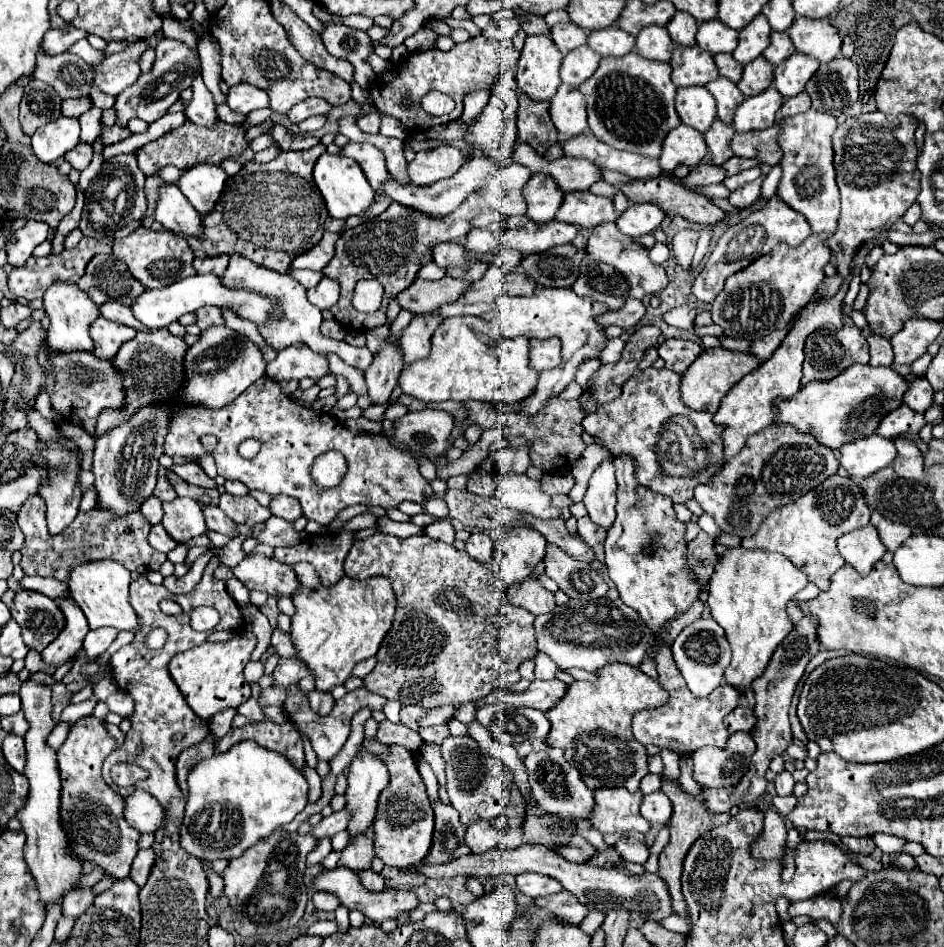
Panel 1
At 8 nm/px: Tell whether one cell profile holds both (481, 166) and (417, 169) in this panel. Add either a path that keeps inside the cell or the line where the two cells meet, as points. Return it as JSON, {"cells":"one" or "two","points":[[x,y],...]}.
{"cells":"two","points":[[411,184],[417,186],[424,186],[440,182],[444,179],[449,179],[460,170],[460,167],[464,165],[468,157]]}

